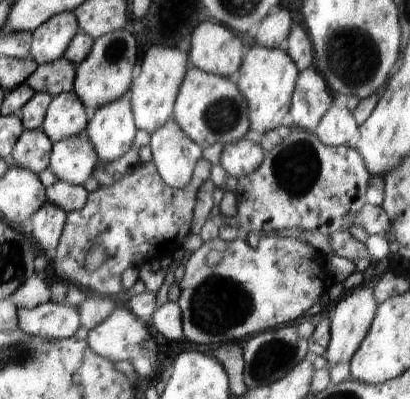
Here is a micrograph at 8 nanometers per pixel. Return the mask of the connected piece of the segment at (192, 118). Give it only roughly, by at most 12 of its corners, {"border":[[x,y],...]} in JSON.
{"border":[[188,71],[173,118],[205,149],[250,129],[237,84]]}

